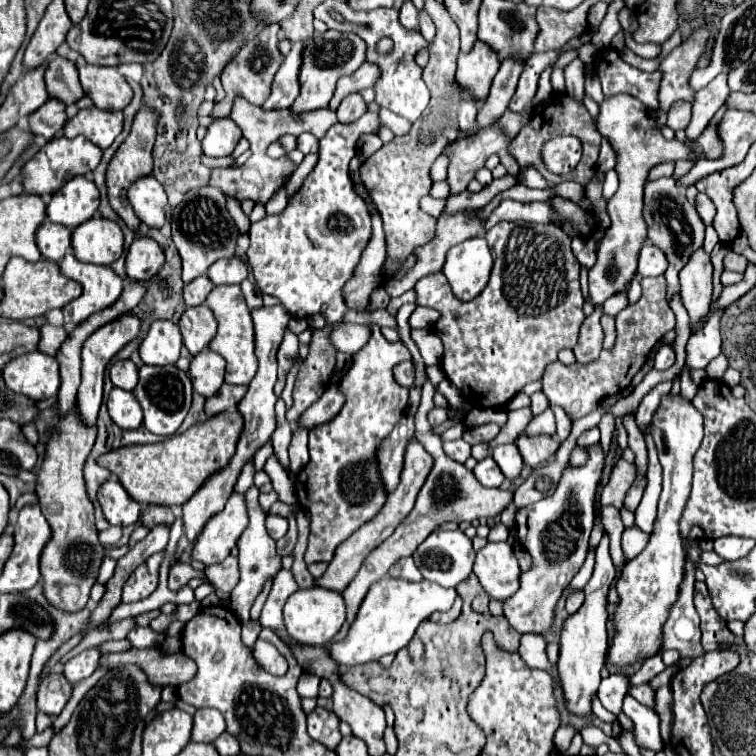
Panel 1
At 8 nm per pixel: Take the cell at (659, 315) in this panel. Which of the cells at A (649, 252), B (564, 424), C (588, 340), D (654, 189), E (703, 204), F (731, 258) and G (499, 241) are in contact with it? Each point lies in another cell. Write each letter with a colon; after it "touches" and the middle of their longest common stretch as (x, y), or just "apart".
A: touches (652, 276)
B: touches (563, 410)
C: touches (592, 360)
D: touches (666, 288)
E: apart
F: apart
G: touches (546, 368)

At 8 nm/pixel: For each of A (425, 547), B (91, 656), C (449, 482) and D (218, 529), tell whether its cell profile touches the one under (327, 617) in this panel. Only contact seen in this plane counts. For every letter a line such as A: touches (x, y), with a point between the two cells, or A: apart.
A: apart
B: apart
C: touches (345, 604)
D: apart

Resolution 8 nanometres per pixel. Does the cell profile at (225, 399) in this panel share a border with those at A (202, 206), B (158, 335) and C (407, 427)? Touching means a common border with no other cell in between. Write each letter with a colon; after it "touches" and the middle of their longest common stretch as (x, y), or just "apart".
A: apart
B: apart
C: apart

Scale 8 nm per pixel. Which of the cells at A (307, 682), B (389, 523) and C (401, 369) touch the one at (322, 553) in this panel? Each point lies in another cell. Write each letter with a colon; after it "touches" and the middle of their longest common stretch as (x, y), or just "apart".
A: apart
B: touches (358, 528)
C: touches (393, 375)

